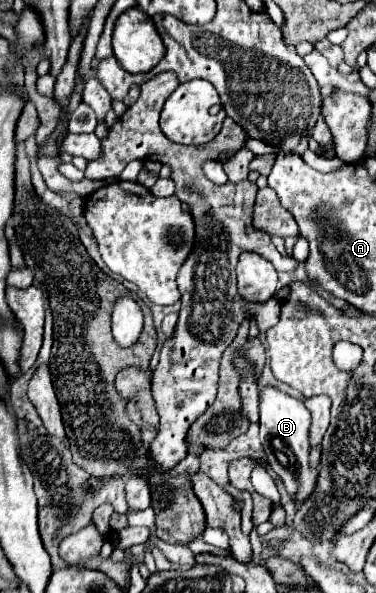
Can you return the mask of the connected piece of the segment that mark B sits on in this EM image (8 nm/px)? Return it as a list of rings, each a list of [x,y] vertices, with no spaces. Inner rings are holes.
[[[266,385],[260,393],[260,441],[266,453],[266,461],[270,463],[272,471],[282,479],[288,493],[294,497],[294,503],[304,501],[314,489],[318,471],[308,467],[308,425],[310,413],[300,399],[294,399],[288,393],[278,391],[272,385]]]

